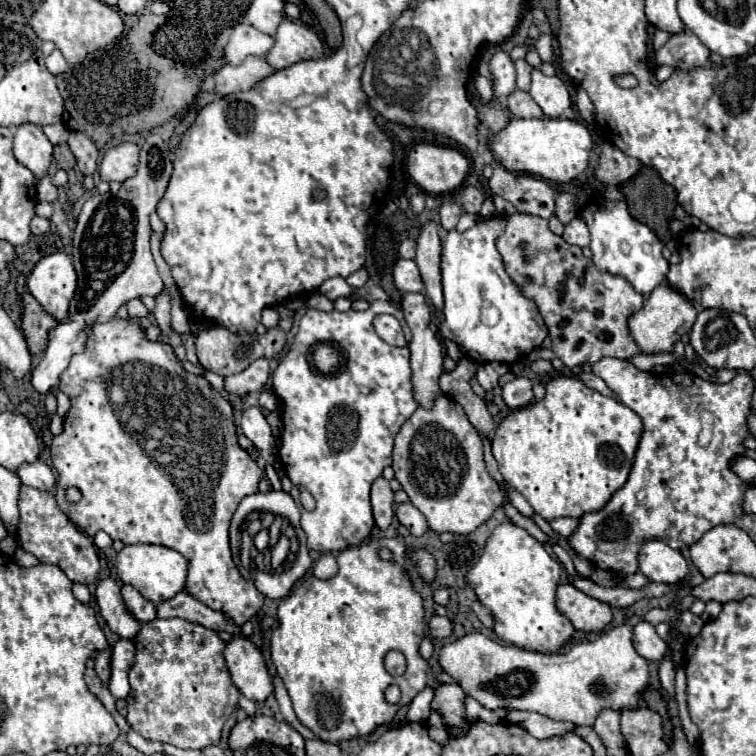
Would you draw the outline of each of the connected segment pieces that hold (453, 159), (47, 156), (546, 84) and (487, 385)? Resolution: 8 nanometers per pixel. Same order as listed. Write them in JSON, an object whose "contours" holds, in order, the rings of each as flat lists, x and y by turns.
{"contours":[[[417,143,407,155,407,173,425,193,447,197,463,185,469,173,469,161,453,147]],[[25,123,17,127,15,139,13,139,13,153,15,153,15,159,33,173,35,183,47,173,53,161,51,157,53,145,43,135,41,127,35,127,33,123]],[[533,69,531,77,531,97,551,119,559,119,567,107,571,107,571,97,567,85,557,75,545,75,539,69]],[[481,363,477,367,477,381,485,391,491,391,497,387,497,381,501,375,509,371,509,365,505,363]]]}

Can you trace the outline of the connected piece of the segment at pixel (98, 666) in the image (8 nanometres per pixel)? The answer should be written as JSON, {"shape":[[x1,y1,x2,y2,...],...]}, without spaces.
{"shape":[[105,649,95,659,95,673,97,673,97,677,101,679,103,685,109,681,109,673,111,673,111,669,109,669,109,657,111,657,111,653,109,653,109,649]]}

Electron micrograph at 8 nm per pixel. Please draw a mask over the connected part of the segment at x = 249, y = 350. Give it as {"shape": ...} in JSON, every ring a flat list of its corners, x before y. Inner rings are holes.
{"shape":[[215,325,211,329,205,329,203,333,197,333,195,347,197,347,199,363,207,371,213,371,221,377,227,377,227,375,241,373,255,359,261,359,261,357,273,359,275,355,279,355,285,347,285,333,281,331,281,327,275,327,275,329,269,329,265,335,235,335,235,333,227,331,225,327]]}

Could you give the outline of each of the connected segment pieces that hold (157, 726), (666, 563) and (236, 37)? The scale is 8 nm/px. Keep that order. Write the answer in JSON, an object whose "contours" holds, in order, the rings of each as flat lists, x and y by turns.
{"contours":[[[153,619,149,623,145,623,141,627,141,631,133,637,133,645,135,645,135,659,133,665,129,669,129,685,131,685,131,693,127,695,127,723,131,725,133,731,137,731,139,735,143,735,147,741,163,741,163,743,171,743,179,749,205,749,211,745,217,745,221,739,221,731,225,727,227,717,237,709,237,699,239,699,239,691,237,687,231,683,229,671,223,663,223,647,225,643,217,637,217,633,213,629,183,621,183,619]],[[651,539,639,551,639,571,655,583,677,583,687,575,689,567,679,551]],[[237,25,223,47,223,59,229,65,239,65,249,55,255,57,265,55,271,47,273,47,271,35,263,35,251,25]]]}

